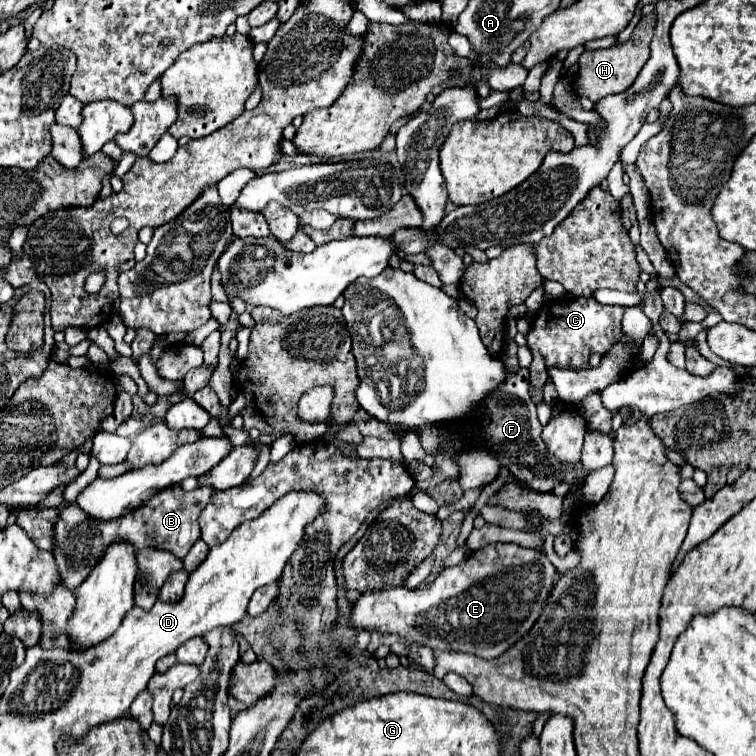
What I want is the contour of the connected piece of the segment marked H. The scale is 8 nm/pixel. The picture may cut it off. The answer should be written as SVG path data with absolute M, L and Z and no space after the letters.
M649 14L641 18L641 22L635 26L631 38L625 44L615 44L607 50L585 50L577 60L579 70L573 82L575 94L587 96L589 100L597 102L599 98L605 98L609 94L627 90L635 82L641 66L649 60L649 42L653 38L653 26L655 26L655 14Z

